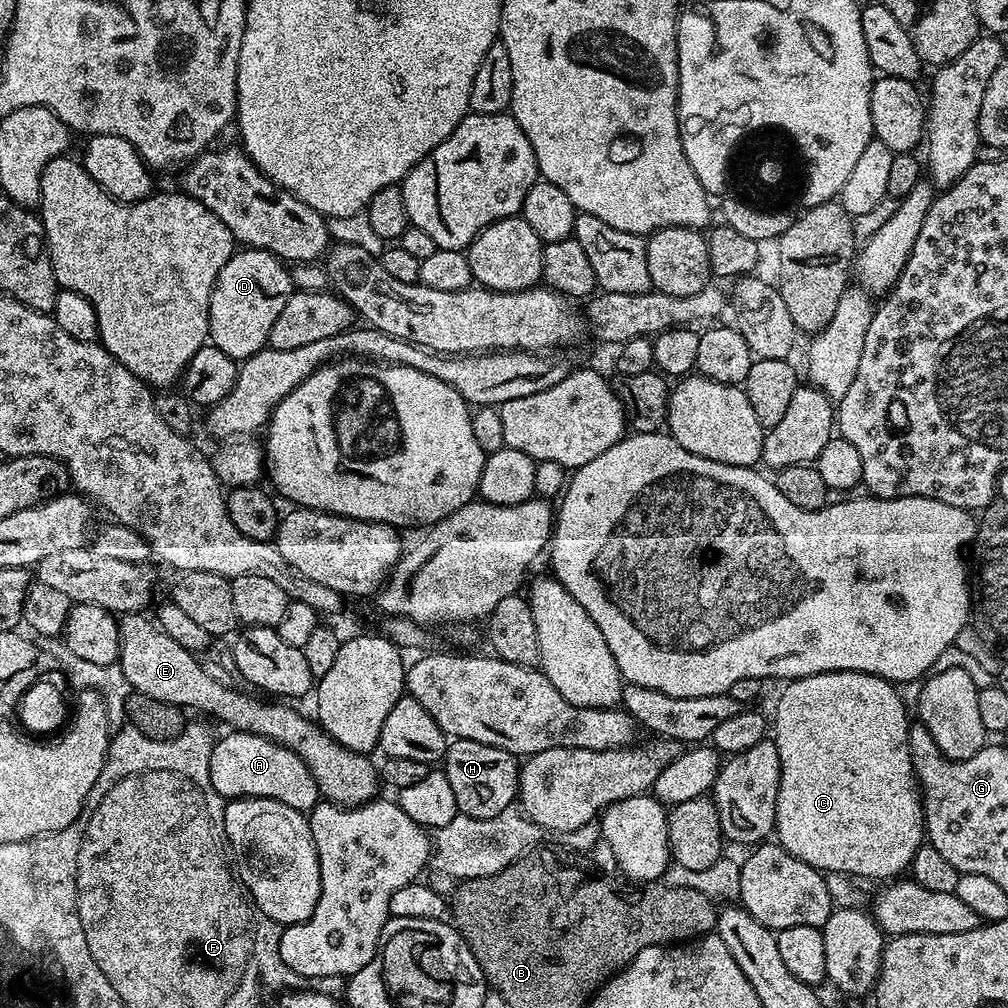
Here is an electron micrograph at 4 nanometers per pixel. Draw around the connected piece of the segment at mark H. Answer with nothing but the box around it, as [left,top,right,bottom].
[442,739,521,821]

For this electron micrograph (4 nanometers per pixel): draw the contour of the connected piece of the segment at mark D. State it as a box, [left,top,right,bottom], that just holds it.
[210,247,293,362]

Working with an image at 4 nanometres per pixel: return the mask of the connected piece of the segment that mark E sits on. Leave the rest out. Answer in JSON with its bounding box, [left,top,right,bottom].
[118,612,378,808]

